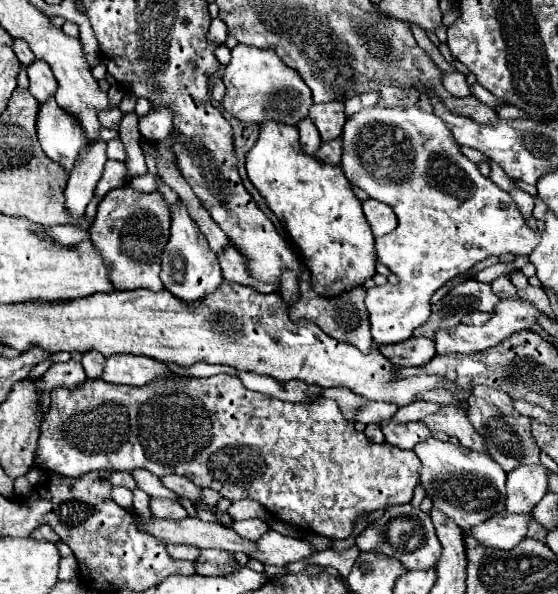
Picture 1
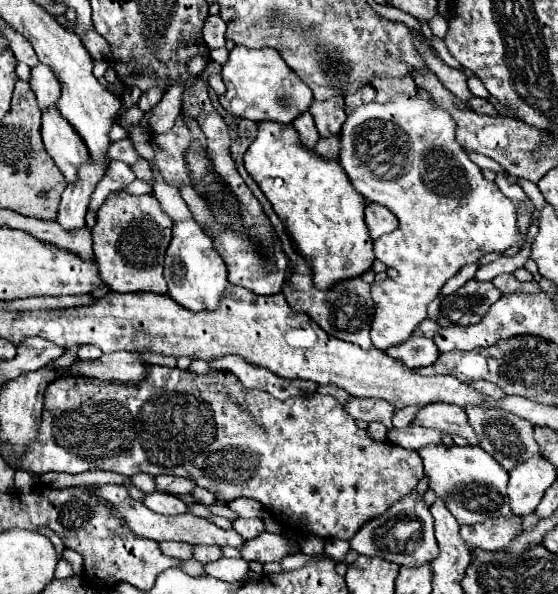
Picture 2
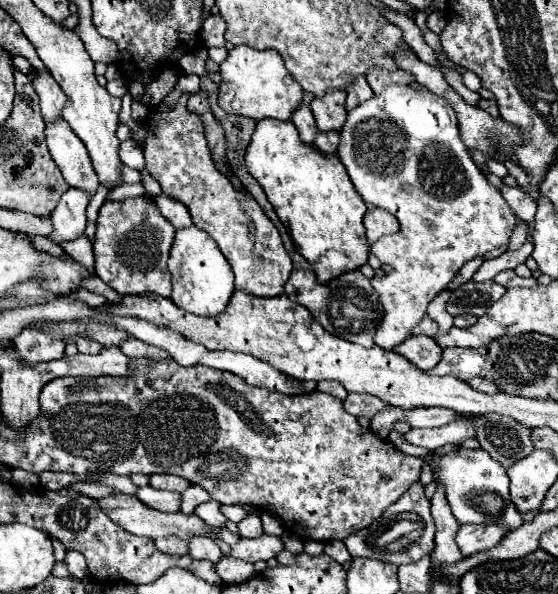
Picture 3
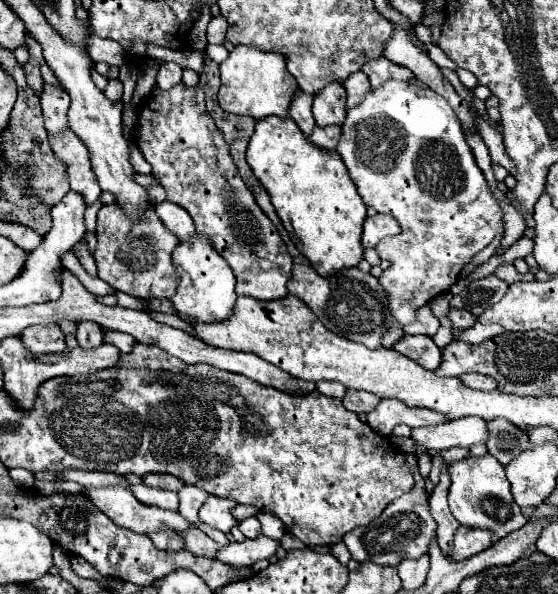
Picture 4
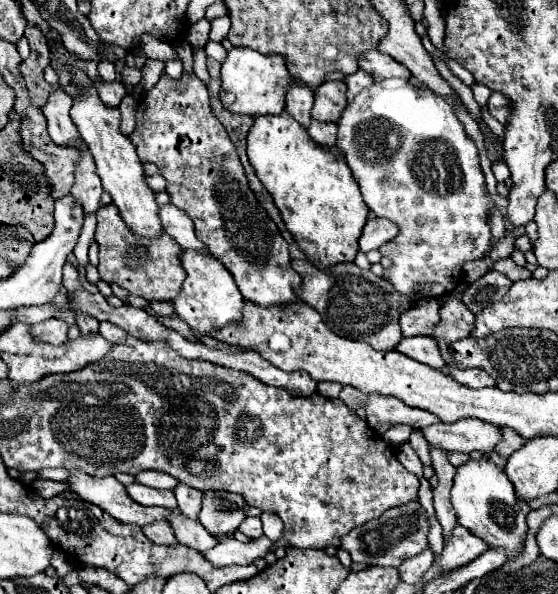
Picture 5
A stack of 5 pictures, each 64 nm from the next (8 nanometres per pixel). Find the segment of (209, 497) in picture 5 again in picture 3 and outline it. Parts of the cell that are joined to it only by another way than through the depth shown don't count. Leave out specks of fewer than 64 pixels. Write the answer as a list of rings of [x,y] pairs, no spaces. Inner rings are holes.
[[[210,500],[210,502],[204,502],[204,504],[200,504],[198,508],[196,508],[196,516],[200,516],[208,526],[212,526],[212,528],[224,528],[226,526],[226,522],[228,522],[228,518],[220,512],[220,502],[216,502],[216,500]]]

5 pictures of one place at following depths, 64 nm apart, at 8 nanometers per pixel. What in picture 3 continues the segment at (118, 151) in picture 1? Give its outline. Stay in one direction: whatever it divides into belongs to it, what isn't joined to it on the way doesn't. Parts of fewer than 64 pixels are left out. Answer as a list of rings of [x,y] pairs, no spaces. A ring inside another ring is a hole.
[[[132,138],[120,144],[120,160],[124,164],[128,164],[130,168],[136,168],[136,170],[144,170],[146,168],[142,146],[138,146],[138,142],[132,140]]]

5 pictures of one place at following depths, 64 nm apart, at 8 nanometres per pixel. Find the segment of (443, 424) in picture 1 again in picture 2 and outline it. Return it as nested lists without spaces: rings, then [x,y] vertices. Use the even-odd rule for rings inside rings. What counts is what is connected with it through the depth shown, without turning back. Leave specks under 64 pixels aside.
[[[430,404],[426,408],[422,408],[412,424],[420,424],[426,428],[436,428],[436,430],[444,430],[450,434],[458,434],[462,438],[466,438],[472,446],[478,446],[478,440],[474,436],[472,426],[468,424],[466,412],[458,406],[450,406],[450,404]]]

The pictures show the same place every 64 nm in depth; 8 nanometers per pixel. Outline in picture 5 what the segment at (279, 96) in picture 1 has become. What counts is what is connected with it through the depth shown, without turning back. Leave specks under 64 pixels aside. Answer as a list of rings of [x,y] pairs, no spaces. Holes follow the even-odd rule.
[[[232,48],[222,64],[222,90],[220,100],[224,108],[236,114],[280,114],[284,110],[284,96],[292,86],[290,72],[284,58],[264,56],[252,48]]]

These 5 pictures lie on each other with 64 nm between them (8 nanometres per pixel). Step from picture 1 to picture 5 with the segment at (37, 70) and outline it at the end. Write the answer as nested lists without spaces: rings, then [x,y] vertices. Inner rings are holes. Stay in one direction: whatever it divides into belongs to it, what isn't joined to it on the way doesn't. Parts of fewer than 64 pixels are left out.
[[[52,92],[48,104],[42,108],[48,120],[48,134],[56,144],[70,144],[72,140],[80,138],[76,124],[72,124],[70,108],[74,100],[66,92]]]

